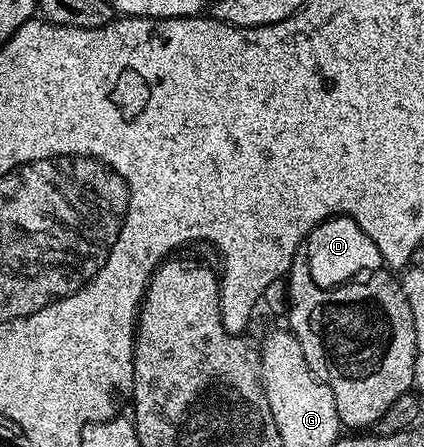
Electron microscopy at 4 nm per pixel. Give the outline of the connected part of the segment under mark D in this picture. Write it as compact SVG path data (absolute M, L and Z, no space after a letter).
M336 215L319 225L307 239L305 253L313 282L326 290L346 285L359 275L374 273L384 265L380 249L356 224L355 219L347 215Z

